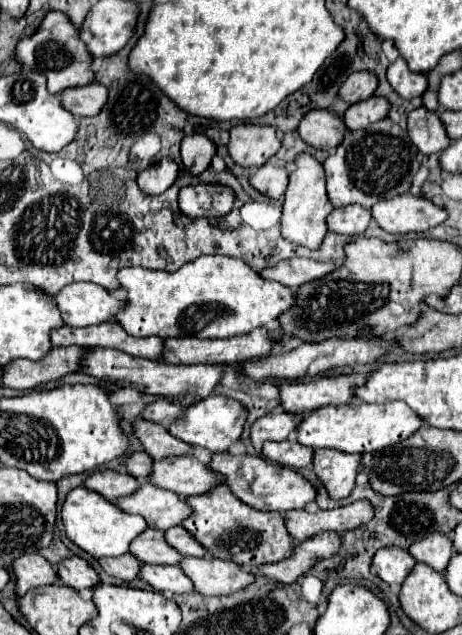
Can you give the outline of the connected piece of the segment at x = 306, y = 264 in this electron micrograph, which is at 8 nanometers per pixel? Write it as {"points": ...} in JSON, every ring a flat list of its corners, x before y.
{"points":[[289,258,281,260,275,266,267,266,259,270,259,276,265,280,275,280,287,288,297,288,303,282,317,280,329,274,335,268,333,262,313,262,309,258]]}

